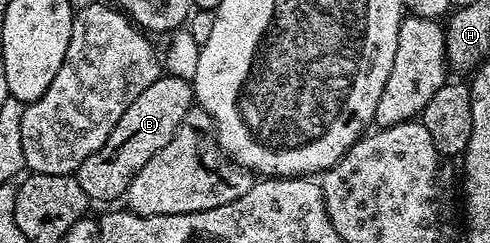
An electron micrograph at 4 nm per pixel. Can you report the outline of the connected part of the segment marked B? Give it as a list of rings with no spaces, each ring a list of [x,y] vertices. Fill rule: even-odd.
[[[160,76],[120,116],[120,120],[112,128],[108,140],[88,160],[78,166],[76,177],[80,188],[86,193],[87,199],[94,202],[114,202],[125,195],[132,176],[148,161],[157,150],[178,130],[185,120],[188,111],[195,105],[194,87],[182,76]]]

